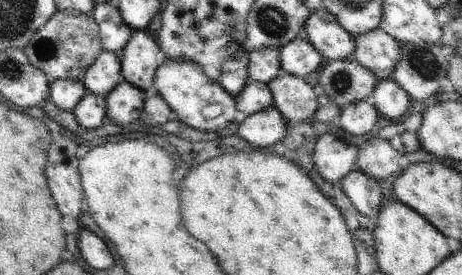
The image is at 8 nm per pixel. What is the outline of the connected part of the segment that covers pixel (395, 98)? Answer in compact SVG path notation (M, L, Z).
M392 77L378 80L368 101L377 108L380 116L394 122L404 118L412 103L411 96Z

